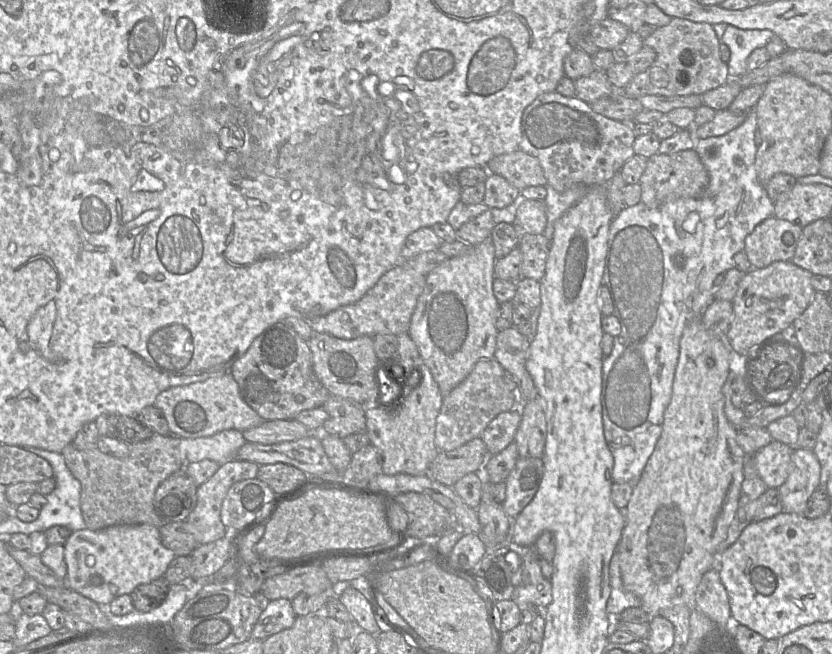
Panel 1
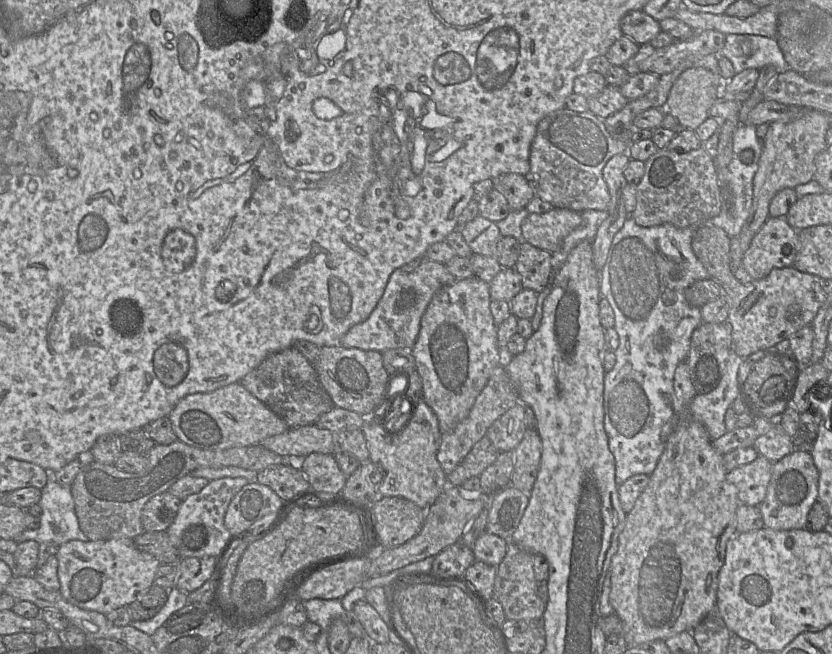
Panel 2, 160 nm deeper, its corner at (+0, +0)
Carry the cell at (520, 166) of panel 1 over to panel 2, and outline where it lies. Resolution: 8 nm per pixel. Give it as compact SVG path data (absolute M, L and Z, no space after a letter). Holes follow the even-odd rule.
M507 173L491 180L493 187L506 198L512 211L526 208L529 201L535 197L535 191L524 175Z

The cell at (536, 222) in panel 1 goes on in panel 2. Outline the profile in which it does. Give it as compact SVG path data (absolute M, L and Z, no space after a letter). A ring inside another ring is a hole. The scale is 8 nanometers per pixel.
M552 208L544 213L530 213L521 224L525 242L551 252L559 250L563 240L582 223L580 212Z

